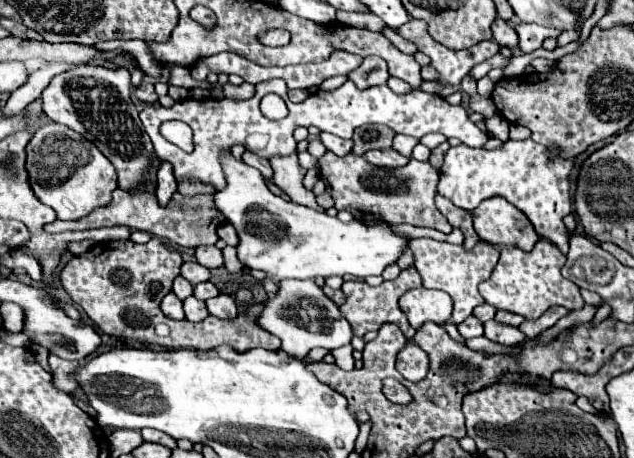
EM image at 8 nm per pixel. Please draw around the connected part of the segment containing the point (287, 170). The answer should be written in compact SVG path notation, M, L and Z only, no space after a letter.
M290 153L286 157L272 157L270 159L270 165L274 169L274 177L272 181L294 201L294 203L300 203L300 205L306 205L306 207L312 207L312 209L318 209L318 211L324 211L316 199L314 199L314 193L312 191L306 191L304 185L302 185L302 179L306 175L306 169L300 167L298 171L298 155L296 153Z

